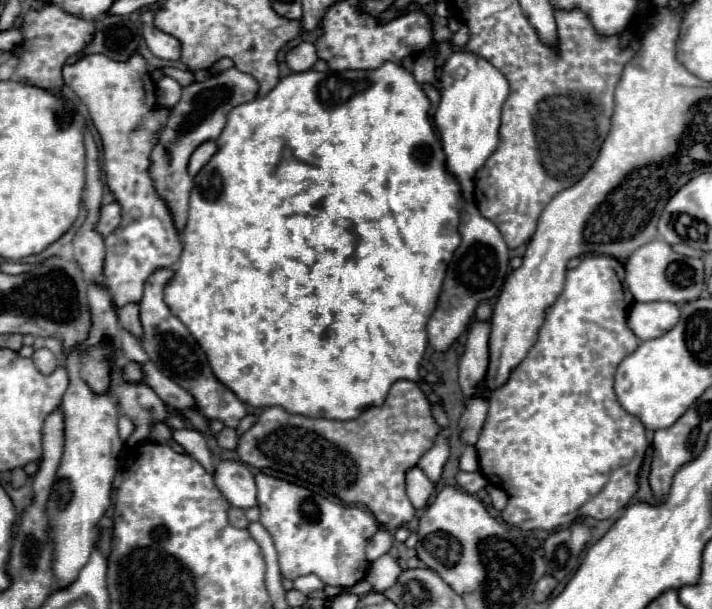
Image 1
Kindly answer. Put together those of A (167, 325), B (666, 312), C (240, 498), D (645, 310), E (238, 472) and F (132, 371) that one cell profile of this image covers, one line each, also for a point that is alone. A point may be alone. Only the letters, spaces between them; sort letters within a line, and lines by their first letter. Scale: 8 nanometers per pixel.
A
B D
C E
F

